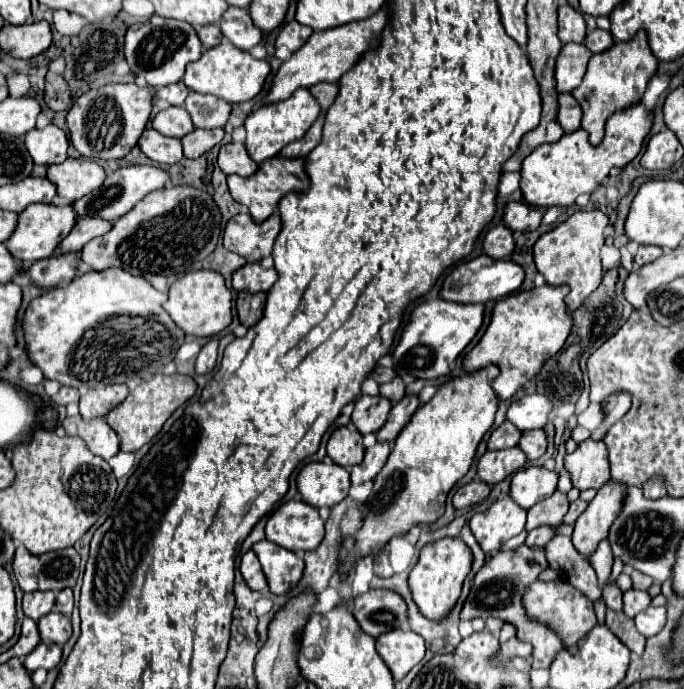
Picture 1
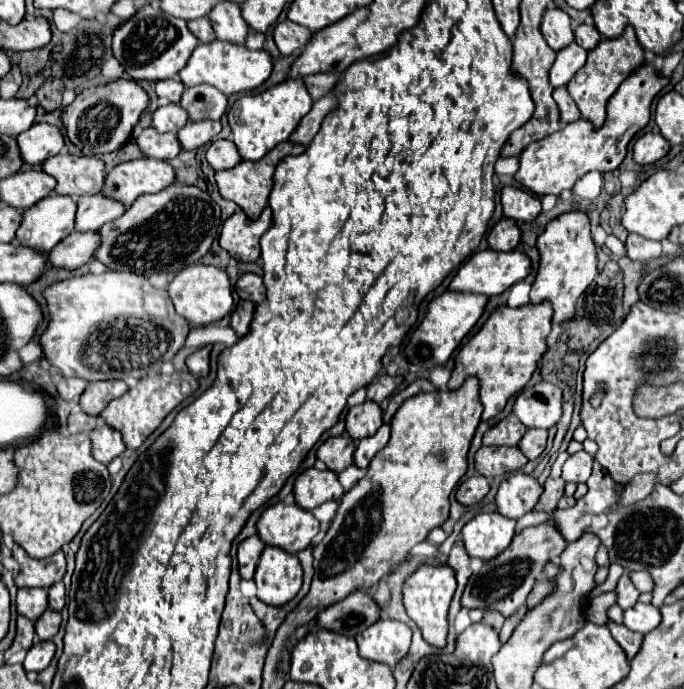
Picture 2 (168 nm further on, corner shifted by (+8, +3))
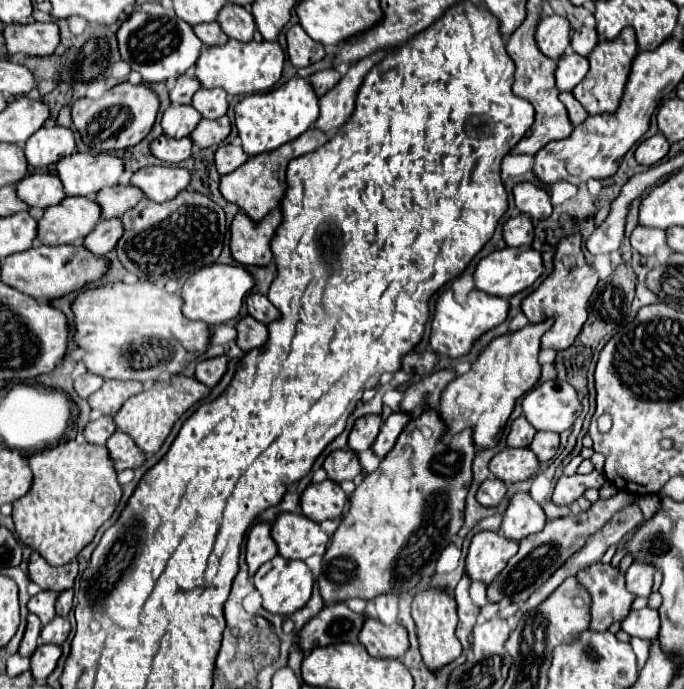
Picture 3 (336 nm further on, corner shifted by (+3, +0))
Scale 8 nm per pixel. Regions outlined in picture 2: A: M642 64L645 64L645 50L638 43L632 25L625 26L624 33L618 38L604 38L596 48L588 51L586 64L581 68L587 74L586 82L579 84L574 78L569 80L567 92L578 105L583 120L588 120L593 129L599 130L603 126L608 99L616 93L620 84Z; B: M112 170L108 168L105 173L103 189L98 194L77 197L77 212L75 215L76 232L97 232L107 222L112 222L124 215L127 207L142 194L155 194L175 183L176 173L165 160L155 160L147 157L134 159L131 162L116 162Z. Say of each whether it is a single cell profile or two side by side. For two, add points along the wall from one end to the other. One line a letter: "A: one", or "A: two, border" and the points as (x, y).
A: one
B: two, border (99, 193), (119, 201), (126, 207)

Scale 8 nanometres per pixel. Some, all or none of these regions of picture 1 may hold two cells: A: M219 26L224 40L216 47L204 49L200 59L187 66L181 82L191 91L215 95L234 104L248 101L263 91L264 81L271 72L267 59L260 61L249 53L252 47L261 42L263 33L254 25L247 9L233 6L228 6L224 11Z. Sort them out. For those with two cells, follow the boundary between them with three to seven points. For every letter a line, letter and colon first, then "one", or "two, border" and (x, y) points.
A: two, border (224, 39), (227, 39), (240, 49), (248, 51)

